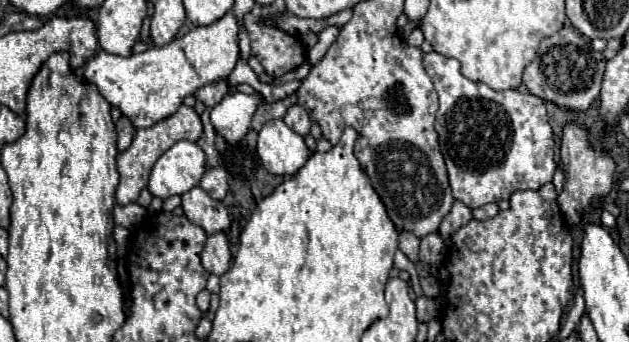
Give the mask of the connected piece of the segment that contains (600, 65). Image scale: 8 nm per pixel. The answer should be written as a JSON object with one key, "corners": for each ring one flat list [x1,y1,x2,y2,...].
{"corners":[[565,26,557,34,541,40,537,56,523,72,523,84,531,94,543,100,551,100,569,110,587,110,599,96,605,64,605,56,601,52,595,52,581,32]]}

